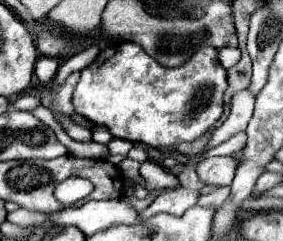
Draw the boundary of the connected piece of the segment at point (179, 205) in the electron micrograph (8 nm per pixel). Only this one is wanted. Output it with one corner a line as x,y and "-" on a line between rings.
191,169
189,171
189,181
183,183
181,189
171,189
171,191
163,191
155,197
155,201
143,211
139,213
141,221
147,221
149,217
157,215
157,213
171,213
171,215
183,215
189,207
193,207
197,203
199,197
199,189
203,187
203,183
199,181
197,173

